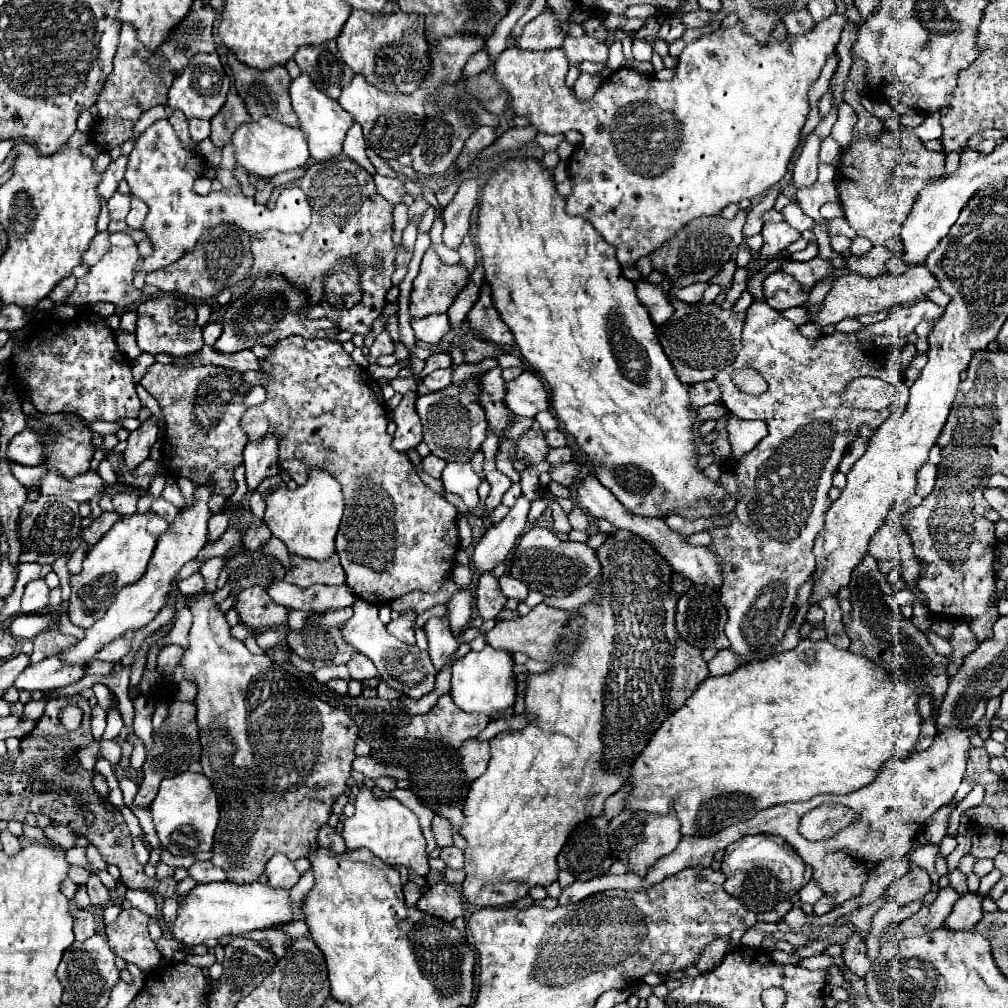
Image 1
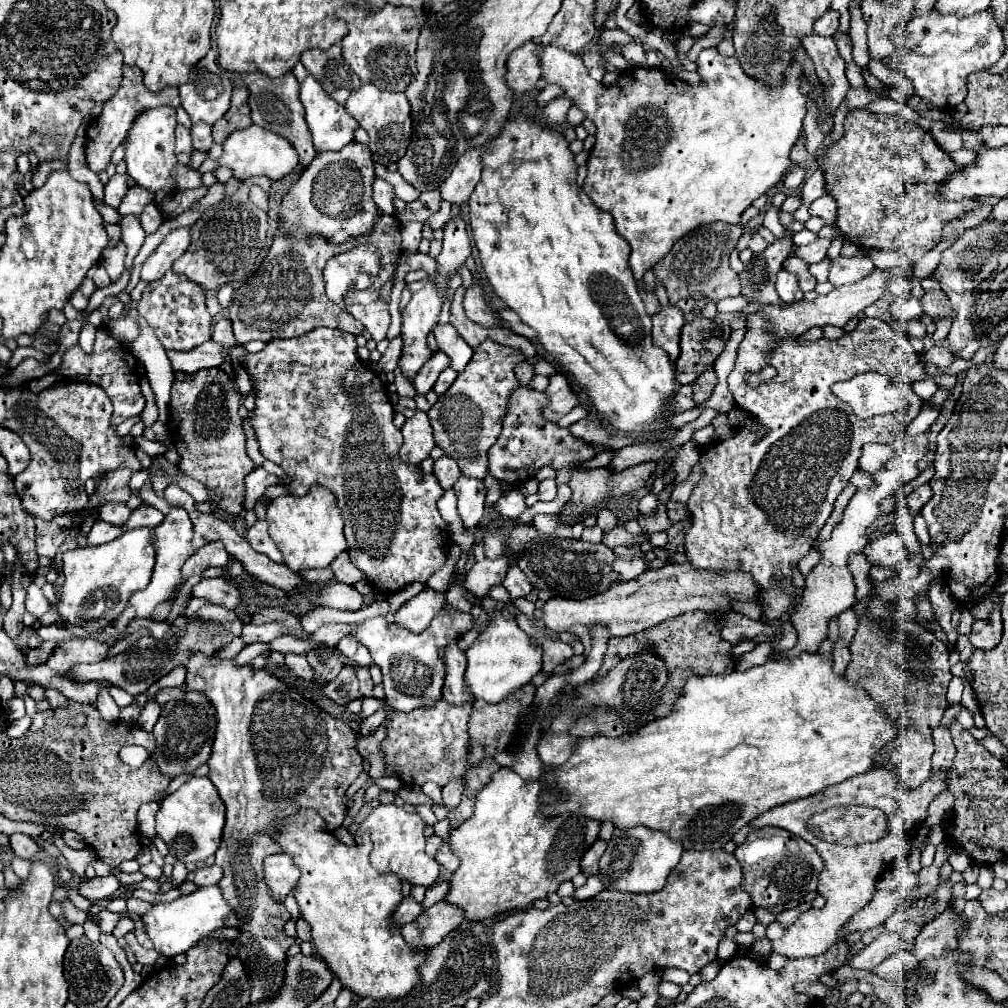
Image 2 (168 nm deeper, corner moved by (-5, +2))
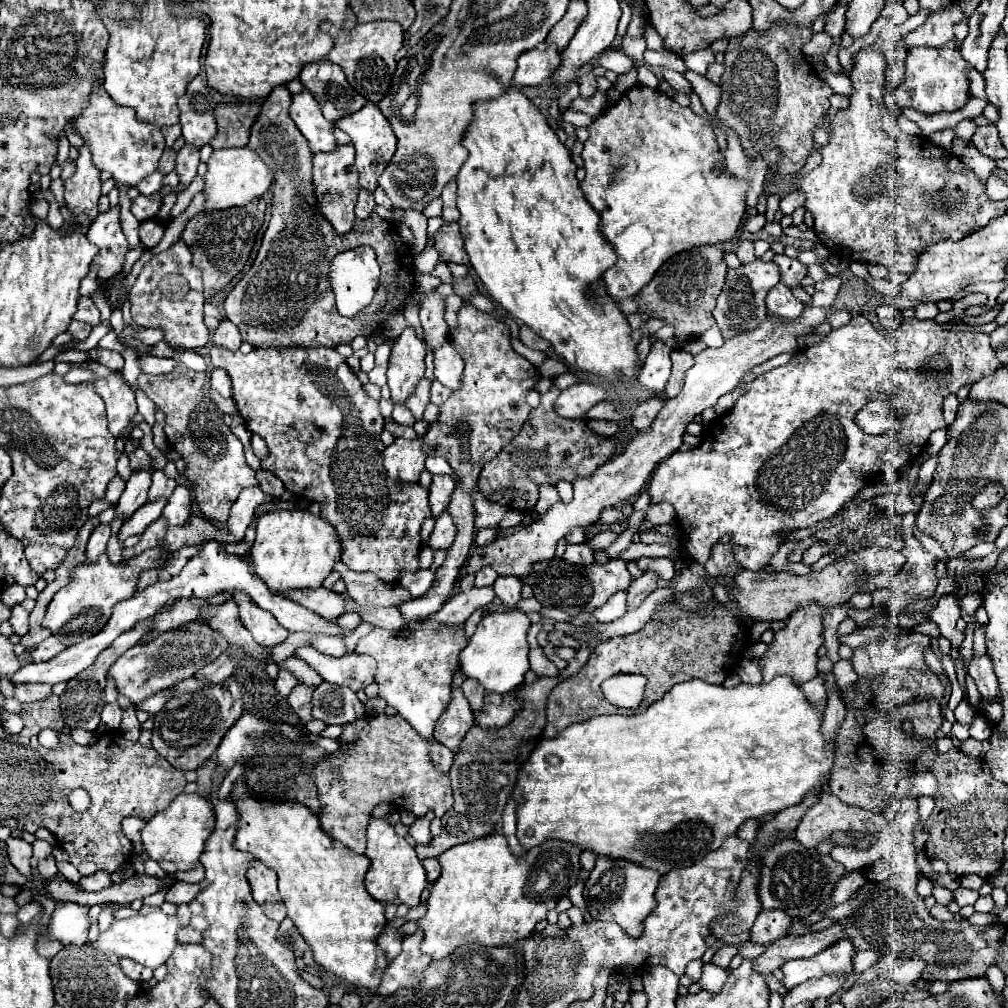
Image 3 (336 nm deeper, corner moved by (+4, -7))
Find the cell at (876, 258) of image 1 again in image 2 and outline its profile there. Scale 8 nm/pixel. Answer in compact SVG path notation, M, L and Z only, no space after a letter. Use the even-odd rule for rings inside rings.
M837 257L831 261L829 283L833 287L855 283L855 281L867 277L867 273L871 273L873 269L875 269L875 265L869 257Z

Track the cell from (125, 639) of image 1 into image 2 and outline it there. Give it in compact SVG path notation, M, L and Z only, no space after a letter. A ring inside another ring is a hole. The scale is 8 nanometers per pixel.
M95 639L63 641L55 649L55 653L49 657L49 661L45 665L51 667L55 673L63 675L63 673L67 673L71 667L75 667L79 663L97 663L97 661L105 659L107 649L109 649L109 645L97 643Z

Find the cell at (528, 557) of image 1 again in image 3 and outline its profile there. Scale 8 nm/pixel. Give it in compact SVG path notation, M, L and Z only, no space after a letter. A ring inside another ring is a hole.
M550 558L550 560L542 560L536 562L532 566L532 572L522 578L524 584L528 584L534 590L534 598L548 608L558 608L570 616L576 616L584 610L592 612L596 608L600 608L602 604L606 604L606 600L620 592L620 590L628 590L632 576L626 570L626 562L624 560L608 560L606 564L590 564L590 566L576 566L576 564L568 564L562 558Z

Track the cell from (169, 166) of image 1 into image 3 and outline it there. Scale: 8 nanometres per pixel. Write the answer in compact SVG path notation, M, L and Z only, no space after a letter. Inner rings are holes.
M98 82L90 94L90 106L72 122L72 126L88 144L94 164L100 170L108 170L118 184L130 188L136 188L158 168L160 156L166 146L162 130L156 124L146 124L136 118L136 112L132 108L118 106Z

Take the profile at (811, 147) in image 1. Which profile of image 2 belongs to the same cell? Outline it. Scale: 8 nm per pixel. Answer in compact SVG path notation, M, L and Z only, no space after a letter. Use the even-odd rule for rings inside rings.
M807 35L803 39L803 47L807 55L813 59L817 77L823 81L825 103L831 111L837 111L839 103L845 99L849 91L849 81L845 77L845 61L841 59L835 41L831 37Z

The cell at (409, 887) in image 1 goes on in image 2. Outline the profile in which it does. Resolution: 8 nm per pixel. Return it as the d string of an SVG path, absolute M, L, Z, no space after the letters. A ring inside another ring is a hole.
M407 897L407 899L403 899L403 903L401 903L401 905L397 907L397 911L393 913L393 921L395 921L395 925L403 927L403 925L415 921L421 911L423 911L423 907L421 907L413 897Z

